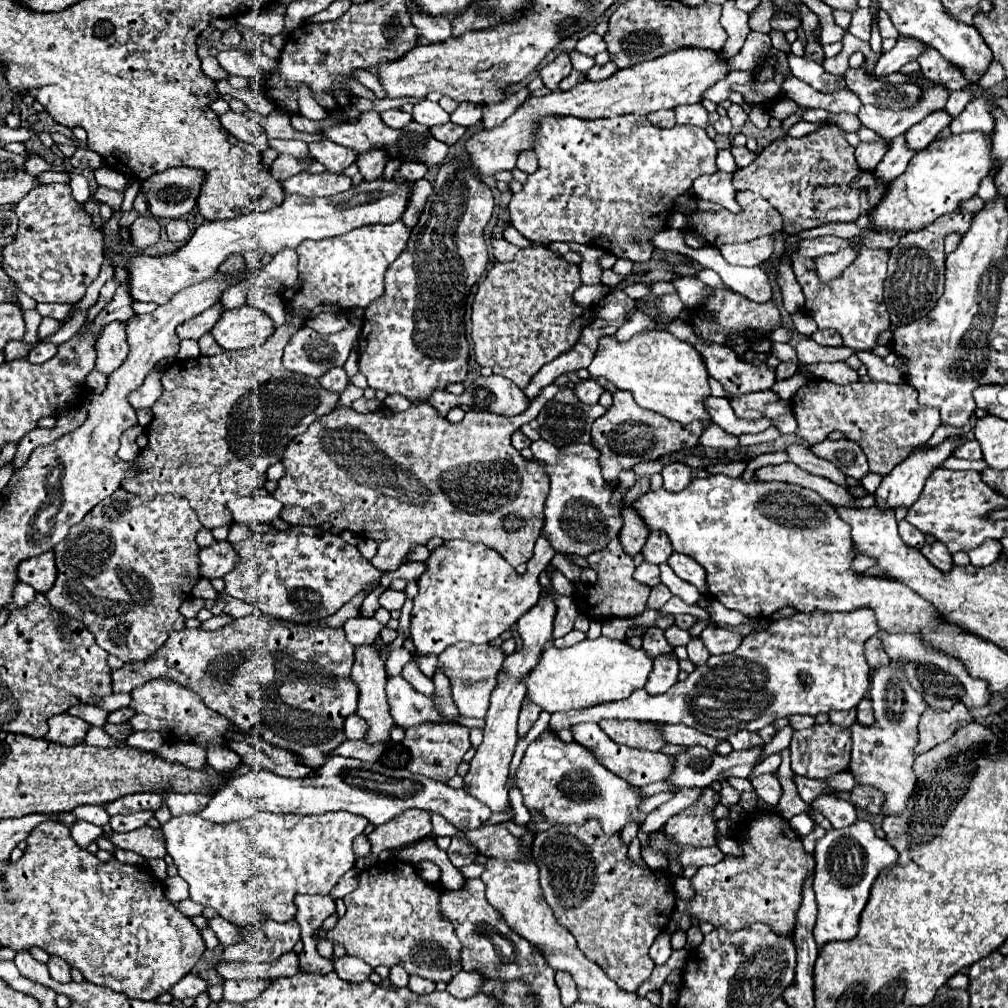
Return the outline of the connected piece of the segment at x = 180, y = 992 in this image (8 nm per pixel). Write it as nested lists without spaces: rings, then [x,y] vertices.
[[[193,974],[183,976],[183,978],[169,990],[169,994],[171,994],[175,1000],[195,998],[195,996],[199,996],[201,992],[207,992],[207,982],[201,980],[199,976],[193,976]]]

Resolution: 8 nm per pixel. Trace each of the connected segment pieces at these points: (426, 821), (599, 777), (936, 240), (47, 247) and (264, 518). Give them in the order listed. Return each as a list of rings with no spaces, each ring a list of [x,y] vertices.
[[[407,810],[403,812],[403,816],[395,816],[391,824],[381,824],[371,834],[367,834],[371,852],[366,861],[356,861],[355,867],[360,871],[370,868],[378,861],[381,850],[397,850],[429,834],[431,834],[431,818],[427,811]]]
[[[545,730],[525,750],[523,762],[517,768],[517,786],[523,792],[523,804],[531,816],[543,816],[551,824],[577,826],[589,818],[597,818],[609,836],[621,834],[629,820],[639,824],[639,806],[645,800],[639,786],[627,784],[607,770],[589,748],[579,742],[567,744],[551,730]]]
[[[961,212],[943,214],[927,228],[917,232],[907,232],[905,236],[901,236],[899,244],[891,248],[889,272],[885,280],[885,304],[893,328],[909,324],[911,320],[919,320],[921,316],[925,316],[925,312],[935,308],[939,296],[943,294],[943,282],[945,282],[943,240],[951,233],[963,236],[967,232],[967,226],[971,226],[971,216],[973,214],[961,214]]]
[[[47,184],[33,188],[15,208],[19,216],[19,230],[11,244],[1,252],[1,268],[19,284],[19,288],[29,294],[35,302],[79,302],[85,296],[85,290],[99,276],[103,264],[103,234],[99,228],[93,228],[93,218],[87,214],[83,204],[79,204],[69,184]]]
[[[257,492],[245,498],[237,498],[227,504],[237,524],[271,524],[273,520],[281,518],[283,504],[275,500],[269,492]]]

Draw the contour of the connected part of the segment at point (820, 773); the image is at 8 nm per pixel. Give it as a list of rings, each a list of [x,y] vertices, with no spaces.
[[[815,724],[807,730],[793,732],[791,748],[791,770],[795,774],[803,774],[807,778],[823,778],[833,772],[841,772],[847,768],[847,760],[851,754],[851,736],[847,736],[845,728],[835,728],[833,724]]]

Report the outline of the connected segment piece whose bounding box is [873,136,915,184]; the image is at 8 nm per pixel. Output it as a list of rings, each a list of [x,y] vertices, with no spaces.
[[[903,136],[895,138],[891,142],[891,148],[889,152],[883,156],[883,160],[879,162],[879,166],[873,170],[875,174],[875,180],[883,182],[883,184],[889,184],[891,180],[895,180],[897,176],[903,174],[903,170],[907,168],[911,156],[915,156],[915,152],[909,152],[909,148],[903,144]]]

